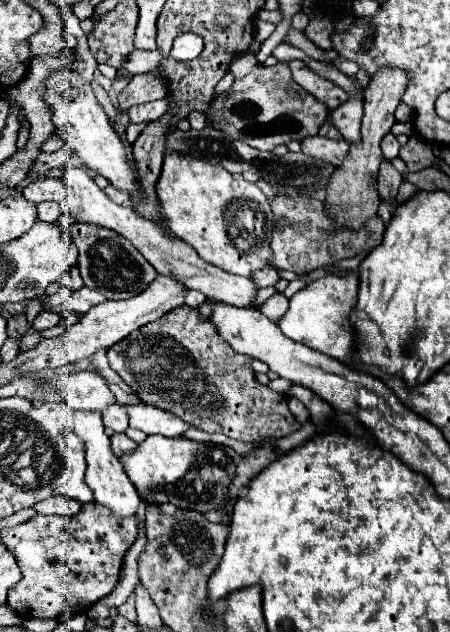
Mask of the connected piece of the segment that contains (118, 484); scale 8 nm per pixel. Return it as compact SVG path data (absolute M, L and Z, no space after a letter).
M76 410L74 412L74 434L84 442L86 460L85 482L92 488L96 502L108 506L116 516L134 516L140 504L140 496L134 484L128 480L120 460L110 450L110 438L104 434L102 418L96 410Z

